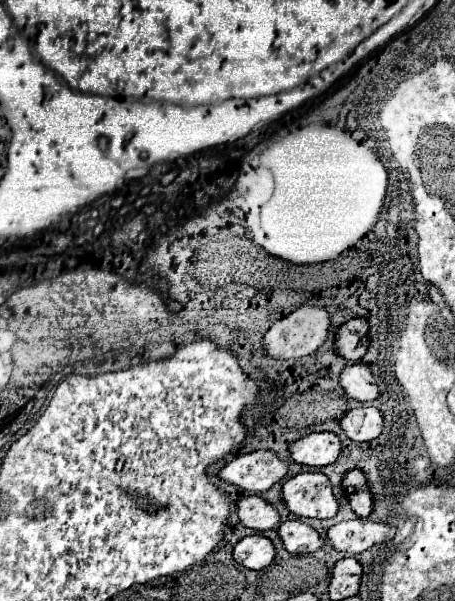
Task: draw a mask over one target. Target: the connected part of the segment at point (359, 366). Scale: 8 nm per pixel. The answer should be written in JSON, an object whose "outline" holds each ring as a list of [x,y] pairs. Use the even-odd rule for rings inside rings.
{"outline":[[[352,363],[344,367],[340,373],[340,385],[350,399],[360,403],[374,401],[378,397],[378,385],[364,363]]]}

